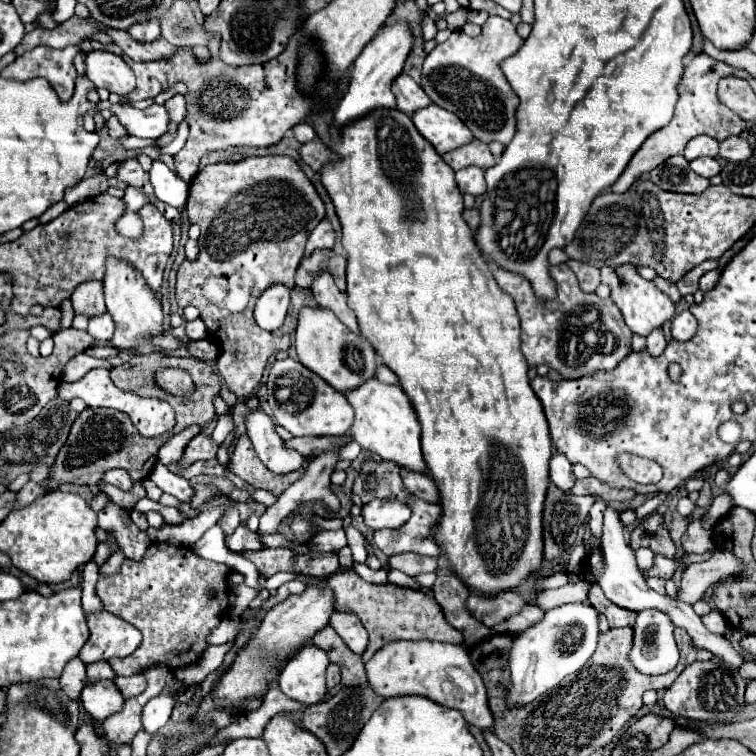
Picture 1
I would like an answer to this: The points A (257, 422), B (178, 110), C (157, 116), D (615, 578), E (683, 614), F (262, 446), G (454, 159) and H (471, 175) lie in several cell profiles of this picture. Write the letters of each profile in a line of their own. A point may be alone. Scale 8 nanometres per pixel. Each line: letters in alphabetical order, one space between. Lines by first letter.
A F
B
C
D E
G
H

